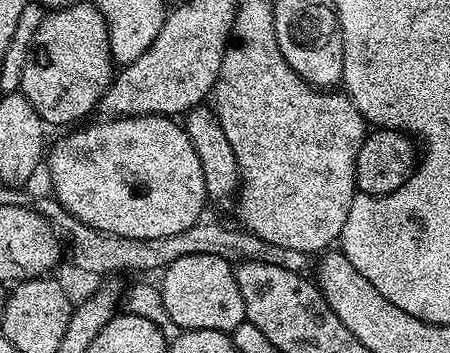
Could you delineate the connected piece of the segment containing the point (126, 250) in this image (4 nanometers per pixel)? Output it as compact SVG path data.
M46 196L36 204L38 212L43 214L52 224L53 228L65 242L67 251L73 262L84 272L92 274L110 274L112 272L144 272L146 270L161 271L180 258L190 257L191 254L214 254L220 256L228 263L236 264L242 260L258 261L260 264L281 266L291 273L298 273L300 276L308 276L313 271L314 262L307 252L287 249L284 246L277 246L274 243L266 242L256 235L237 228L232 230L218 224L201 220L188 230L181 233L167 235L159 238L124 238L118 234L110 234L109 231L98 230L86 226L80 219L74 218L55 197Z

